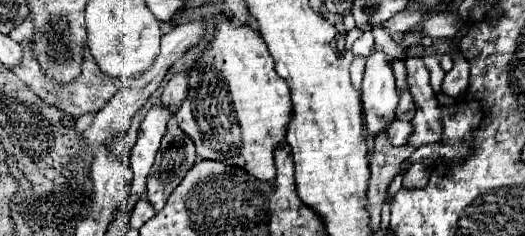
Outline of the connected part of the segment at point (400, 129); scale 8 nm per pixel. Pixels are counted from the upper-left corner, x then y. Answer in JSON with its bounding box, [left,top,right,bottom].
[388,120,412,146]

